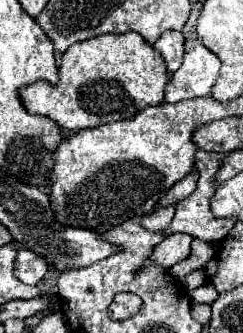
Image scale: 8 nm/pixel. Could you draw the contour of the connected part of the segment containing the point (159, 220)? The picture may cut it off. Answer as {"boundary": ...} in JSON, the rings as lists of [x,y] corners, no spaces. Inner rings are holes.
{"boundary":[[[171,205],[169,207],[157,207],[153,213],[149,213],[141,219],[141,225],[151,229],[151,231],[163,231],[171,223],[171,217],[173,217],[173,207]]]}

